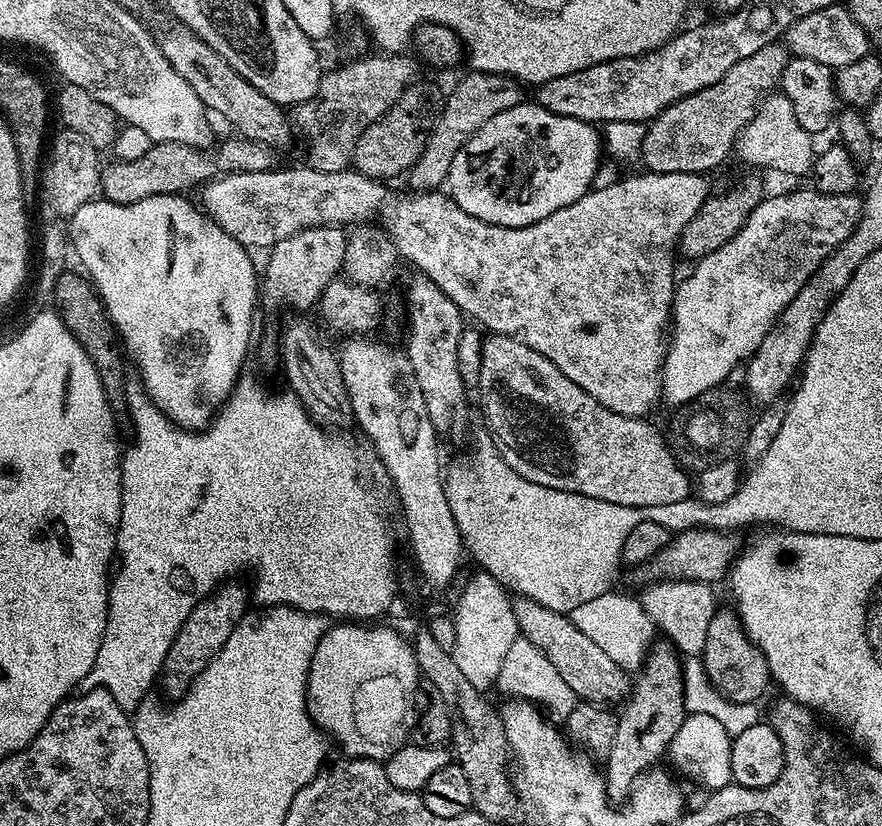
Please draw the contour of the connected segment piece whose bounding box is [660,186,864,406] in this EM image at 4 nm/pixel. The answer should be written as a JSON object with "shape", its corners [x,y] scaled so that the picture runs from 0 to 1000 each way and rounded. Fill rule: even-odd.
{"shape":[[[924,226],[907,228],[904,232],[889,232],[885,237],[867,236],[863,241],[859,249],[855,249],[855,254],[850,259],[850,264],[846,264],[846,269],[841,274],[841,278],[837,278],[837,283],[832,283],[832,288],[828,288],[828,293],[823,293],[814,303],[806,305],[804,310],[797,310],[796,314],[788,316],[785,331],[780,335],[772,338],[766,345],[766,354],[762,357],[762,380],[760,384],[760,415],[756,418],[753,427],[753,446],[748,449],[748,473],[754,485],[759,484],[762,489],[783,490],[800,472],[806,470],[815,470],[822,464],[821,460],[834,444],[838,447],[841,438],[847,437],[859,424],[859,419],[864,419],[864,409],[868,409],[868,404],[875,398],[876,392],[881,391],[887,380],[887,375],[893,369],[905,356],[905,351],[909,351],[909,346],[921,335],[927,327],[927,322],[932,322],[932,317],[942,308],[949,298],[955,293],[959,293],[964,288],[964,283],[971,277],[972,269],[975,268],[980,259],[980,249],[976,238],[971,235],[937,235],[935,232],[926,232]]]}

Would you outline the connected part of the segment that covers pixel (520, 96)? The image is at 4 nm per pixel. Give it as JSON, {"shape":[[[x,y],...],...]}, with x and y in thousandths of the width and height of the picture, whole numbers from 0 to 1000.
{"shape":[[[539,85],[532,88],[532,92],[524,93],[514,104],[512,113],[505,119],[503,126],[501,121],[501,130],[488,151],[483,182],[478,182],[474,196],[469,196],[469,201],[460,209],[460,219],[463,218],[464,225],[467,226],[464,229],[468,234],[480,235],[498,229],[508,217],[515,186],[519,186],[519,182],[528,177],[533,166],[546,157],[546,153],[551,153],[551,148],[556,148],[560,138],[569,138],[569,133],[578,133],[595,120],[595,108],[579,91],[566,92]]]}

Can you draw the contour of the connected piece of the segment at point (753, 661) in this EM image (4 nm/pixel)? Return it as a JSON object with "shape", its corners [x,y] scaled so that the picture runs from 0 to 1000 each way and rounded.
{"shape":[[[815,737],[805,751],[794,798],[806,828],[825,849],[838,852],[858,851],[870,835],[871,828],[874,829],[875,822],[867,794],[845,768],[842,757],[831,737]]]}

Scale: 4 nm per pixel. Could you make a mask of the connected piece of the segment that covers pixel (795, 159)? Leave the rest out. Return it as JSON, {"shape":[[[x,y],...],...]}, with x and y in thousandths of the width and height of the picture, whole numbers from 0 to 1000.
{"shape":[[[881,109],[866,117],[853,146],[840,157],[838,167],[834,168],[832,189],[841,197],[854,199],[857,203],[876,203],[878,207],[890,208],[893,213],[915,214],[923,197],[921,169],[923,169],[922,161],[909,157],[909,151],[905,149],[905,142],[900,139],[900,128],[896,128],[896,119],[891,119],[888,111]]]}

